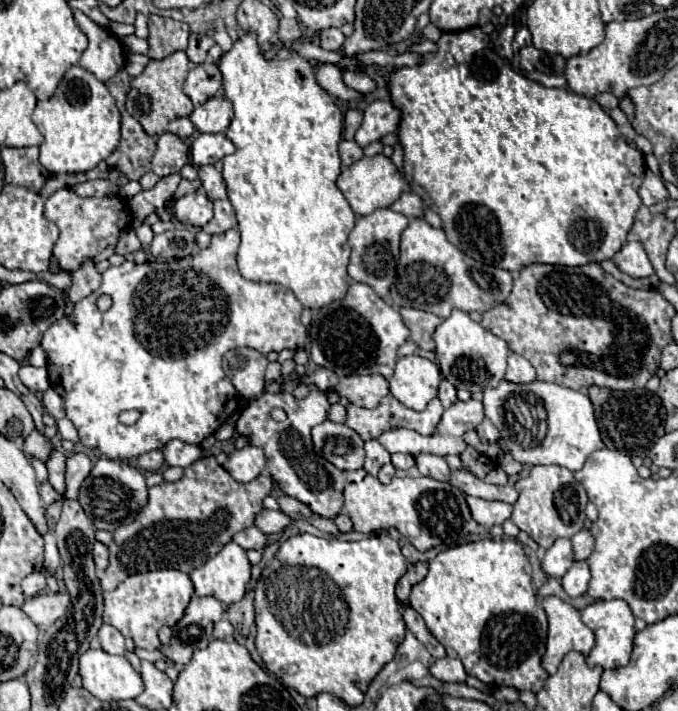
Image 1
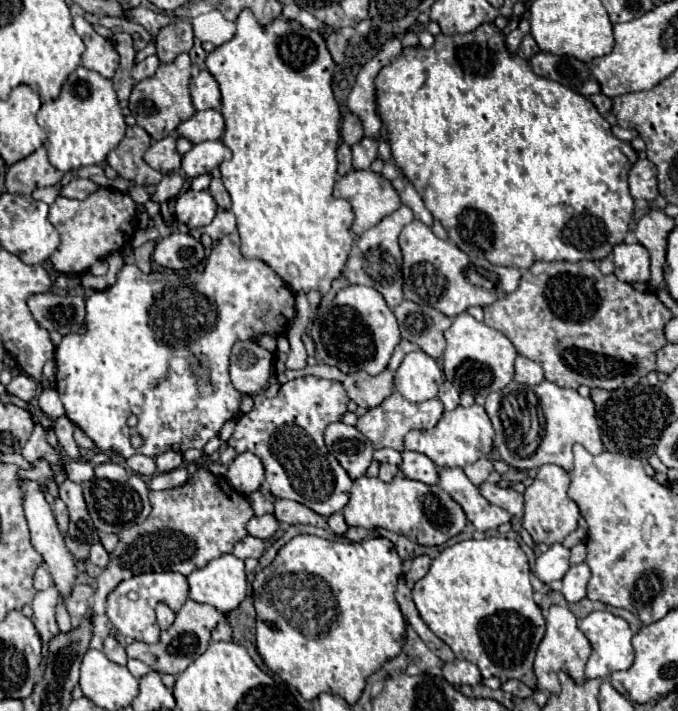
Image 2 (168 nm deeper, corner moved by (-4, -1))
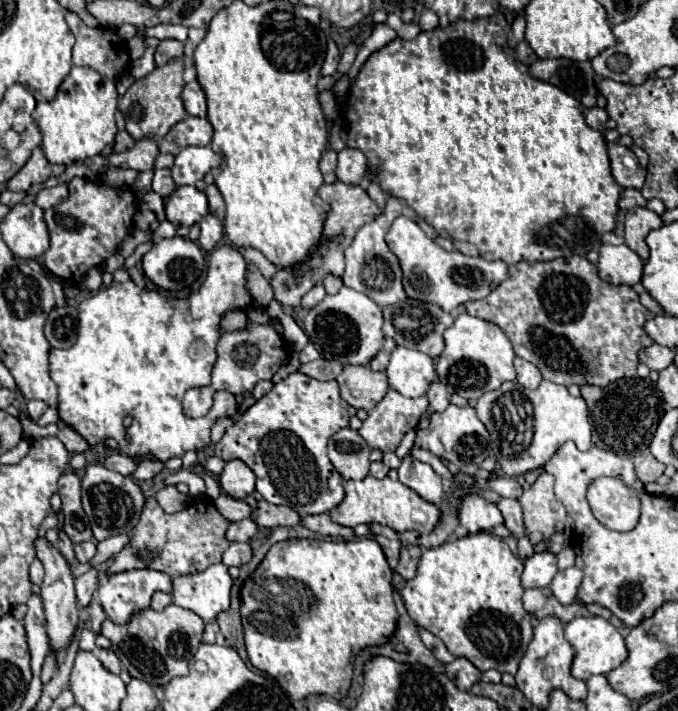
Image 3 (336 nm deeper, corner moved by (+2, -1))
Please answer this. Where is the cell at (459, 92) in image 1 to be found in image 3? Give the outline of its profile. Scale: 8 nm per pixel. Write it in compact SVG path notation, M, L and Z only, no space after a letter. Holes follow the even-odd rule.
M488 16L478 20L458 20L446 28L436 28L432 32L420 32L414 40L394 38L384 48L370 54L370 58L360 68L354 84L350 86L350 96L344 100L344 120L348 124L348 146L358 148L368 158L368 170L372 172L372 182L376 182L384 194L402 198L424 222L428 222L440 236L454 240L454 246L462 254L482 254L490 260L504 260L506 264L516 262L544 262L560 256L586 256L588 250L600 244L604 232L612 232L616 226L618 198L622 188L610 174L610 158L606 150L606 140L602 132L592 130L584 122L584 108L580 102L560 88L536 80L530 76L528 68L514 56L506 42L506 24L500 16Z

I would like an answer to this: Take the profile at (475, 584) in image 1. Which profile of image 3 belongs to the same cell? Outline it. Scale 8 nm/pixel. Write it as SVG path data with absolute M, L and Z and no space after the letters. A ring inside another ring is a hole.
M480 532L424 550L416 568L416 576L402 588L402 598L410 618L420 628L438 636L456 658L468 658L482 672L496 668L498 672L516 674L518 662L532 640L530 614L522 606L524 588L520 586L520 576L522 562L510 552L510 548L498 536Z

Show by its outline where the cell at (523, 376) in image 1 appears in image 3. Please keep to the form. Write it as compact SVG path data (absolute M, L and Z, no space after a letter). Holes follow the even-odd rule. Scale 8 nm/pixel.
M516 356L514 366L516 366L516 372L518 372L518 384L520 386L530 388L530 390L538 388L538 384L542 382L542 374L540 374L540 370L534 364L530 364L528 360Z

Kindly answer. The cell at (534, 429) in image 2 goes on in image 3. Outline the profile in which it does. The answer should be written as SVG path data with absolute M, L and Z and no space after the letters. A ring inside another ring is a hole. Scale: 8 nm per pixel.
M542 380L536 390L526 390L516 382L504 382L498 390L486 392L476 404L478 418L490 432L490 448L506 476L520 476L542 468L552 454L568 440L580 450L590 450L588 408L582 396L572 396L566 386Z

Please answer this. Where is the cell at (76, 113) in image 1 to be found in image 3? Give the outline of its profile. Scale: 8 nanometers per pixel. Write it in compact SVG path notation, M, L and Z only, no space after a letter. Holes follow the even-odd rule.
M72 66L70 74L62 82L56 98L52 102L36 104L32 118L42 130L42 150L52 164L72 164L96 154L102 154L116 136L116 114L118 92L116 84L100 76L92 68Z

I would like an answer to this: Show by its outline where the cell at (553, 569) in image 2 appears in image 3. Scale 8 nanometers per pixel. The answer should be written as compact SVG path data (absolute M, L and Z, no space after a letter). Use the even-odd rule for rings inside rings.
M536 552L532 558L524 562L522 586L524 588L544 588L552 582L554 574L558 572L556 556L550 552Z

